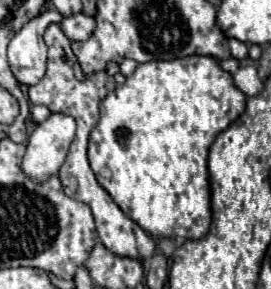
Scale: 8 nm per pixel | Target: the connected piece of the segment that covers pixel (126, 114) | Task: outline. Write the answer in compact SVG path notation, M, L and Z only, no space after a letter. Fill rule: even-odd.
M190 55L182 59L172 59L172 61L148 61L140 63L136 71L126 77L124 85L118 85L106 99L100 103L100 121L90 133L90 149L88 149L88 159L90 165L96 173L98 183L110 193L110 197L116 201L116 205L130 217L134 219L146 233L152 237L184 237L184 239L200 239L208 233L212 211L210 211L210 177L208 177L208 149L214 143L216 135L224 131L232 121L238 119L238 115L244 111L246 105L246 95L234 85L232 75L220 67L220 61L210 57L210 55Z

